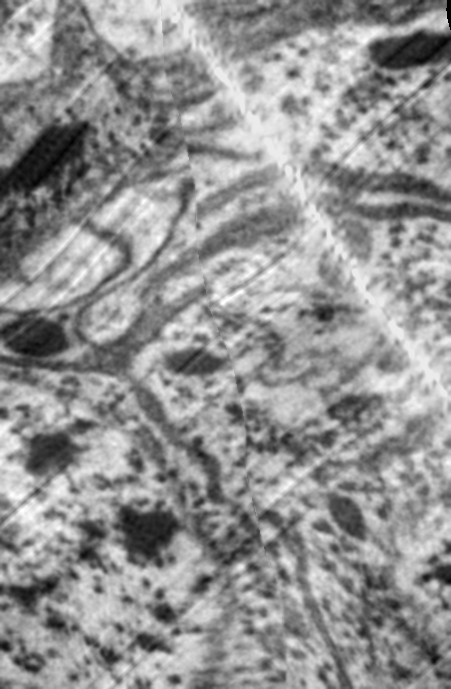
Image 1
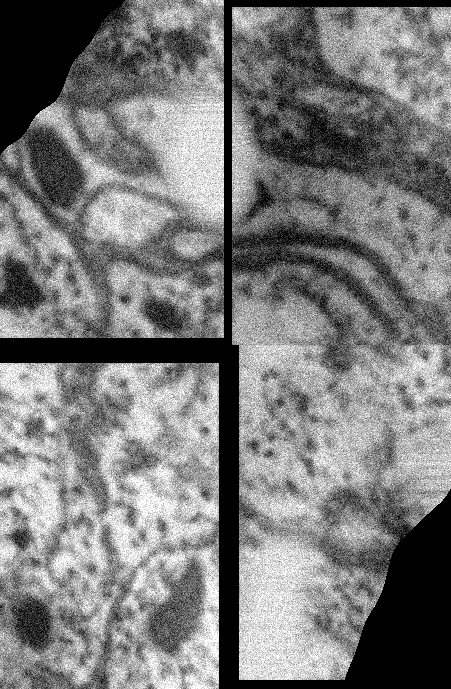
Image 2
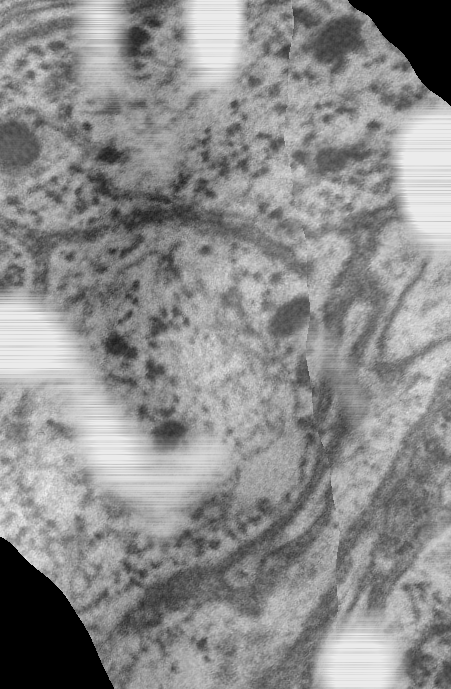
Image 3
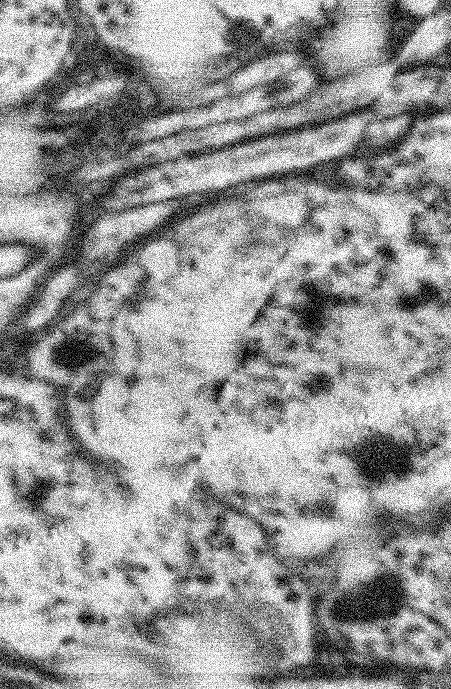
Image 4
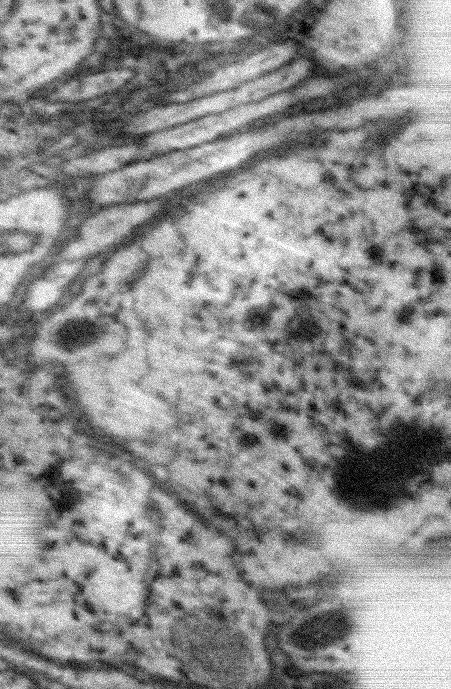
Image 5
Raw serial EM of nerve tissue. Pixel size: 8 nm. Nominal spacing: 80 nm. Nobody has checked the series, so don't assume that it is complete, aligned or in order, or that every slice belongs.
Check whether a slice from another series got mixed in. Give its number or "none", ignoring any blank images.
none

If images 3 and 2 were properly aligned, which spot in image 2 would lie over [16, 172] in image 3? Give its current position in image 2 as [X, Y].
[59, 616]

